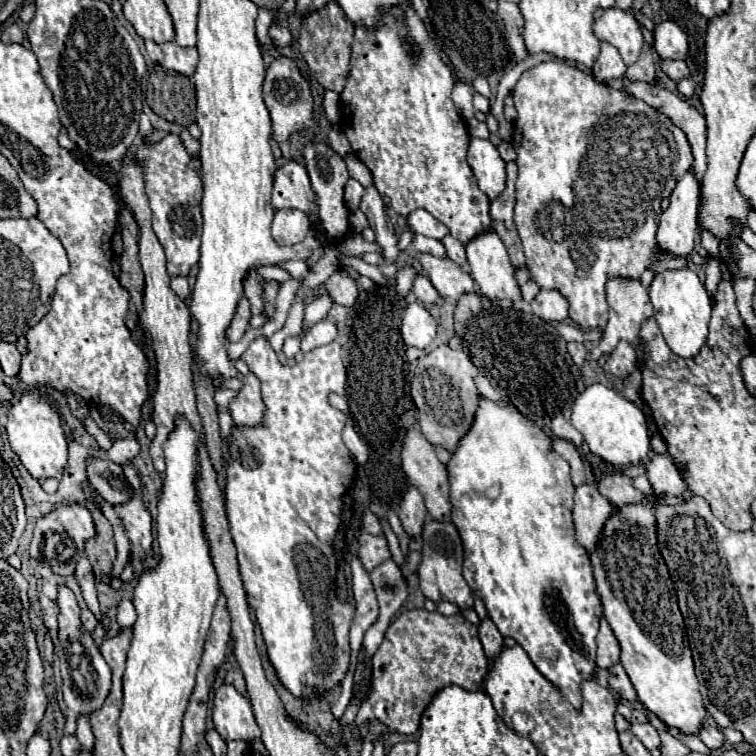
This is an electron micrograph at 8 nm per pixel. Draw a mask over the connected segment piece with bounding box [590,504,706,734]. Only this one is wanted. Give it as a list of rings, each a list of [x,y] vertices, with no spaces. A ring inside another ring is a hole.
[[[630,504],[624,508],[614,508],[612,516],[608,518],[604,526],[604,532],[600,536],[596,550],[590,554],[590,560],[594,568],[596,590],[604,606],[604,616],[622,646],[620,664],[624,666],[632,686],[636,688],[638,702],[648,712],[656,714],[666,726],[678,728],[682,734],[698,734],[700,726],[706,720],[706,708],[698,692],[698,680],[694,674],[692,654],[690,654],[686,632],[684,632],[684,620],[678,610],[678,602],[676,602],[676,594],[670,582],[666,562],[658,548],[654,508],[650,504],[648,506]]]

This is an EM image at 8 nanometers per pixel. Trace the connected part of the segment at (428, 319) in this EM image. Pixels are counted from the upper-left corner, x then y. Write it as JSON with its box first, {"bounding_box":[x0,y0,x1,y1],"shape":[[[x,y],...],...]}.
{"bounding_box":[402,304,436,348],"shape":[[[408,304],[402,316],[402,338],[408,346],[426,348],[436,338],[436,320],[422,304]]]}

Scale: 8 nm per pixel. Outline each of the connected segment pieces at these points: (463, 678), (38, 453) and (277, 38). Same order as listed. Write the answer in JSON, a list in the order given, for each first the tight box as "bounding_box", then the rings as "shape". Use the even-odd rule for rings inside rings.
[{"bounding_box":[354,608,488,738],"shape":[[[424,608],[400,612],[392,620],[380,648],[372,656],[372,666],[372,694],[356,714],[354,738],[358,738],[360,724],[372,718],[386,722],[394,732],[416,734],[428,702],[436,696],[434,692],[440,692],[450,684],[476,692],[482,690],[488,674],[488,660],[478,638],[478,628],[460,612],[442,616],[440,612],[428,612]]]},{"bounding_box":[6,394,68,480],"shape":[[[24,394],[18,402],[14,402],[8,410],[6,434],[12,450],[18,454],[30,476],[34,476],[36,480],[62,476],[68,462],[68,440],[62,430],[60,414],[46,396]]]},{"bounding_box":[270,24,292,48],"shape":[[[272,24],[270,26],[270,38],[274,40],[276,46],[284,48],[292,42],[292,36],[290,36],[290,30],[286,26],[280,26],[280,24]]]}]

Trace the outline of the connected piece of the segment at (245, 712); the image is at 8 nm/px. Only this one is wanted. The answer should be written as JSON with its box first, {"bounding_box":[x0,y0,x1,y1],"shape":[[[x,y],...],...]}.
{"bounding_box":[214,684,258,740],"shape":[[[222,684],[214,696],[214,728],[224,740],[254,740],[258,738],[258,724],[254,722],[252,704],[240,696],[234,686]]]}

